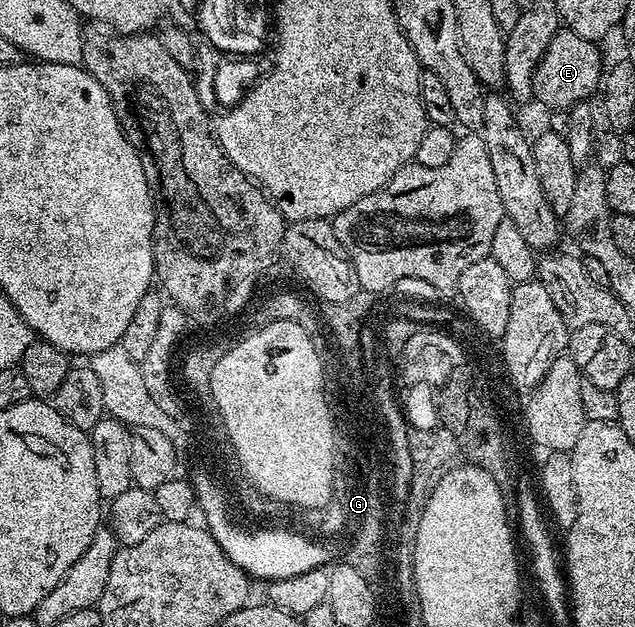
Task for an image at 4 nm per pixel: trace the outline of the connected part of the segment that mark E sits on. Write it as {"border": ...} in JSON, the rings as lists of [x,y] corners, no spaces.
{"border":[[[561,27],[554,38],[550,38],[550,46],[546,46],[546,54],[542,54],[538,70],[534,70],[532,95],[535,103],[545,104],[546,109],[553,110],[570,109],[587,101],[588,95],[602,84],[600,52],[596,48],[599,48],[597,41],[587,40],[582,38],[582,34],[574,34],[569,28]]]}

